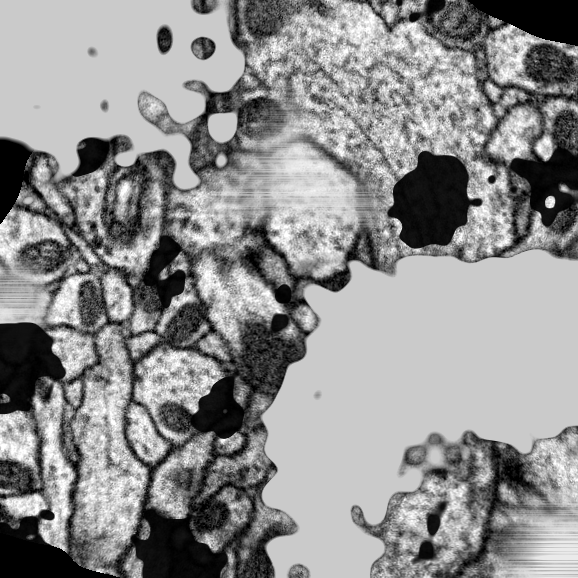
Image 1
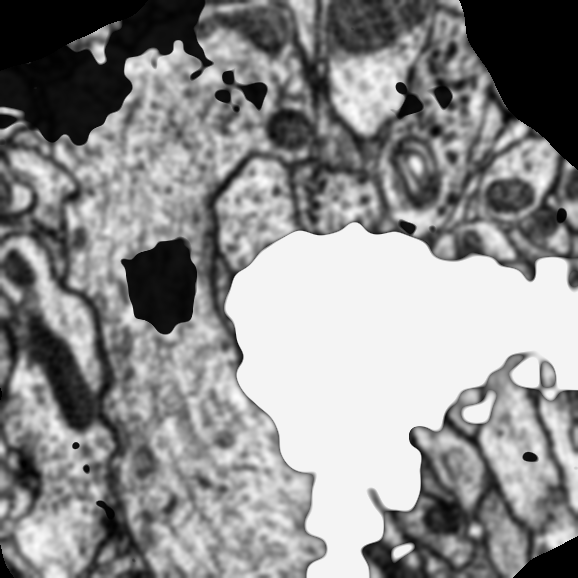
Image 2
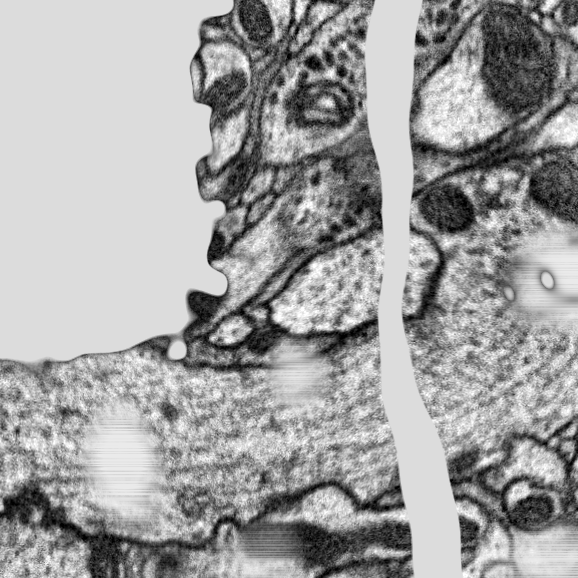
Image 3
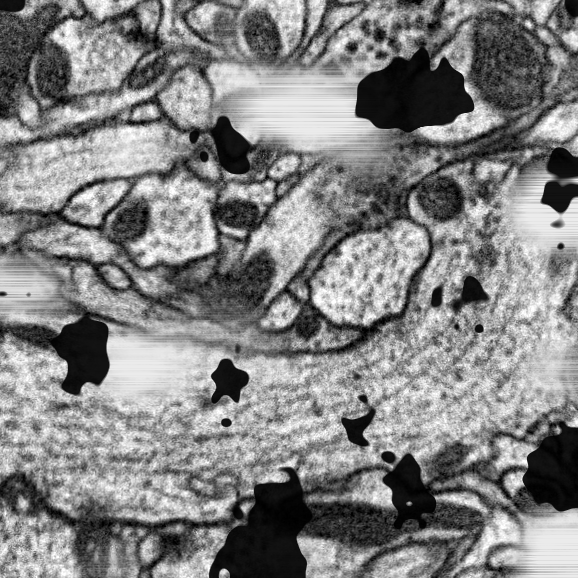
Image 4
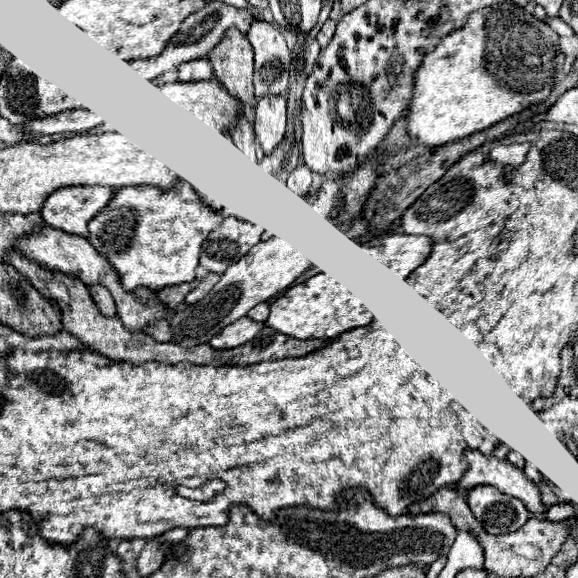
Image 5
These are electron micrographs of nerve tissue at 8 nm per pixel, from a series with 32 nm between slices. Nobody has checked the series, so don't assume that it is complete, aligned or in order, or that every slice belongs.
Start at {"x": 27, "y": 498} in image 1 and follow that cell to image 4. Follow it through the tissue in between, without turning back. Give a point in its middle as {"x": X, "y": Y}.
{"x": 28, "y": 111}

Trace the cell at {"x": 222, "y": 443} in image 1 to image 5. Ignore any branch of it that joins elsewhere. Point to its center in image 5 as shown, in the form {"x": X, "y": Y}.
{"x": 102, "y": 296}

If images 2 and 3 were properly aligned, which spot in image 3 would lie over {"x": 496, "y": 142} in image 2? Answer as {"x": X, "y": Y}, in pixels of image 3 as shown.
{"x": 302, "y": 16}

